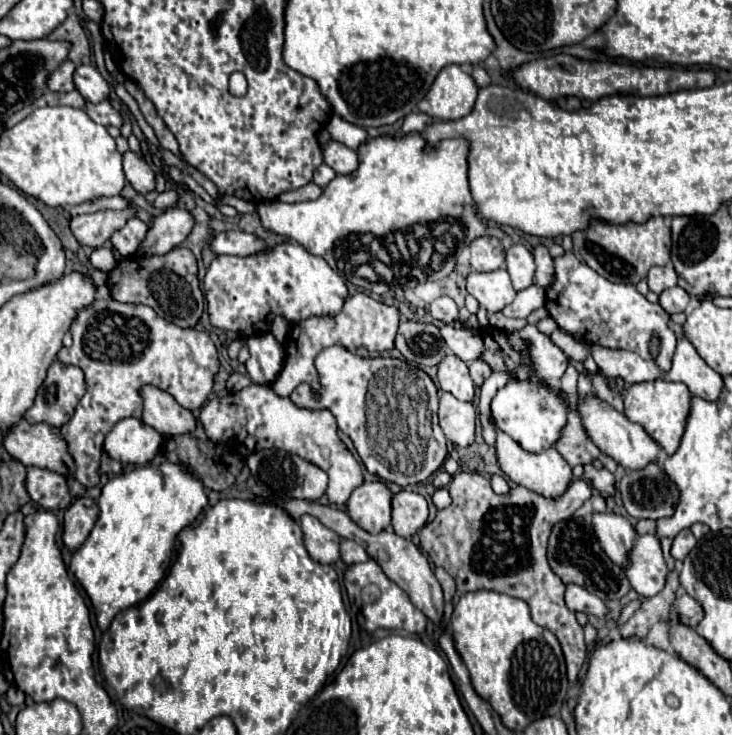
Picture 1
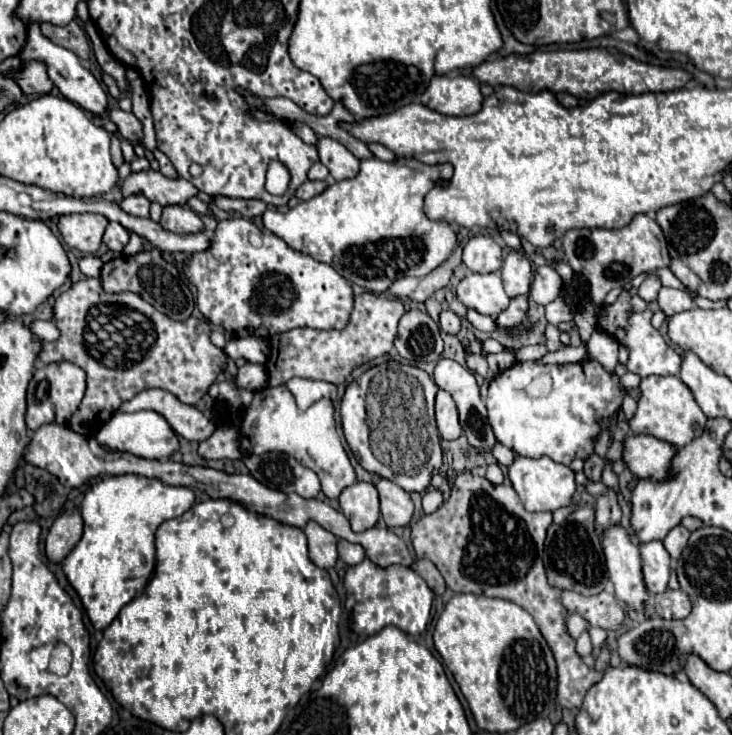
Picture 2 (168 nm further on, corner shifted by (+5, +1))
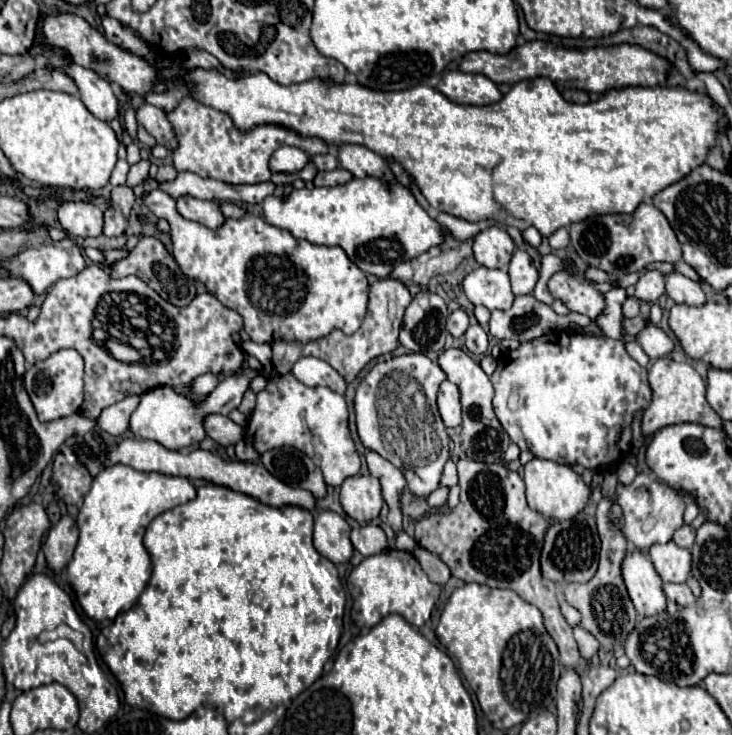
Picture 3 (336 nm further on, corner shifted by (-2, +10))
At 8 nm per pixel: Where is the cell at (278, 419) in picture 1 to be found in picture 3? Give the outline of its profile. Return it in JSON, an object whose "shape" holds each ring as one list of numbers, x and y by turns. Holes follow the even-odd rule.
{"shape":[[291,372,271,378,267,388,257,394,247,430,251,444,259,454,281,446,295,446,305,452,321,468,329,486,341,486,345,478,359,474,361,460,347,426,345,398,323,386,305,386]]}

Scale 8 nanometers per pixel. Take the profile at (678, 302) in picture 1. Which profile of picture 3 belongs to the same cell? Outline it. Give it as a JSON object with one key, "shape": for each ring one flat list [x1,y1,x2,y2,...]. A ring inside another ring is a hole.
{"shape":[[671,274,667,278,667,294,677,302,677,304,687,304,687,306,703,306,707,302,705,292,701,286,681,274]]}

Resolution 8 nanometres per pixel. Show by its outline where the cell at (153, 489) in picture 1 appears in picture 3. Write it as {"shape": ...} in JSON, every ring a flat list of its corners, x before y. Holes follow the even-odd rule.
{"shape":[[125,464,105,466,95,476,77,514,79,542,71,560,73,564,69,562,67,566,67,580,89,618,115,618,137,602,151,576,151,558,143,546,145,528,155,516,193,498,195,488,183,476,137,472]]}

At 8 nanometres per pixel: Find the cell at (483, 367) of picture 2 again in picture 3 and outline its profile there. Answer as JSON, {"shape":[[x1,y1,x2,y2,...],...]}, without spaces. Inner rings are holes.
{"shape":[[473,324,469,326,469,330,465,332,465,346,471,354,485,354,487,352,487,332,479,326]]}

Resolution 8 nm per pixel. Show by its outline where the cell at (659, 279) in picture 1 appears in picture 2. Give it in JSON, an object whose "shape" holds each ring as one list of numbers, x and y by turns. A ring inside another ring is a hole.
{"shape":[[648,273,646,279,642,281,642,285,638,287,638,295,644,299,644,301,654,301,658,297,658,291,660,291,662,283,660,283,660,277,656,273]]}

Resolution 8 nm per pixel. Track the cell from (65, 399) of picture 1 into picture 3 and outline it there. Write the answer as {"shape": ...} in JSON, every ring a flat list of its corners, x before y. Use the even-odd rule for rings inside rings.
{"shape":[[57,350,47,360,41,360,25,372,25,390,37,410,41,422,51,422,79,412,83,402,83,358,77,350],[37,378,41,384,37,384]]}

